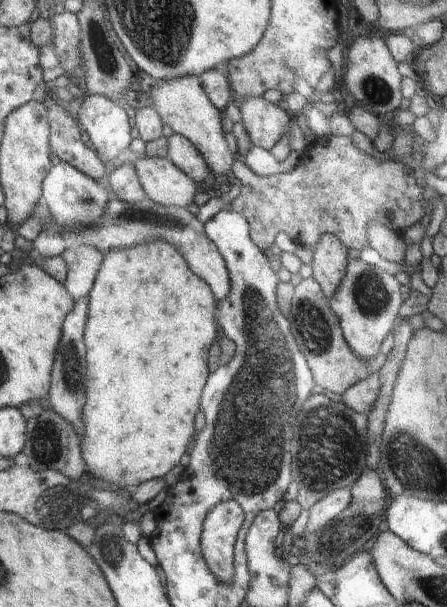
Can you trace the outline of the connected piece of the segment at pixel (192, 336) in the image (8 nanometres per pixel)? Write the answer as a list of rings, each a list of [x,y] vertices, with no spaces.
[[[150,241],[135,247],[110,251],[103,256],[92,290],[87,294],[90,300],[90,324],[86,324],[86,352],[90,352],[90,372],[86,386],[85,429],[81,441],[81,455],[85,460],[85,466],[88,466],[86,471],[90,476],[110,484],[117,484],[120,488],[129,486],[134,490],[146,480],[158,480],[163,476],[170,476],[170,472],[174,472],[174,468],[182,464],[182,456],[186,456],[186,452],[191,452],[190,444],[194,444],[194,436],[198,436],[196,412],[202,412],[200,398],[202,398],[202,386],[204,382],[208,382],[210,376],[210,350],[218,342],[218,336],[222,336],[222,328],[218,328],[216,320],[222,300],[218,300],[205,280],[200,280],[190,272],[184,260],[185,257],[174,245],[164,241]]]

